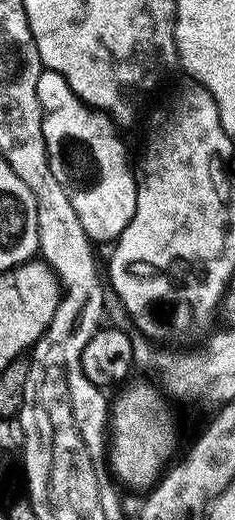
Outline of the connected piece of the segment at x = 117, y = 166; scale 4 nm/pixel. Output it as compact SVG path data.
M42 71L39 75L39 103L41 104L41 110L45 113L43 115L43 139L47 143L47 155L49 156L49 162L51 163L51 171L55 171L55 179L59 179L59 183L63 183L63 187L67 191L67 199L71 199L71 207L75 207L75 215L79 215L79 223L83 223L83 231L89 236L90 241L94 243L100 243L100 241L109 241L108 243L116 242L116 239L120 233L127 227L127 223L131 223L131 215L135 215L135 207L137 206L137 182L138 178L135 176L135 169L129 166L129 157L125 154L125 145L121 142L121 137L119 134L118 126L113 124L111 118L108 117L105 113L100 113L97 109L92 109L89 105L84 105L81 100L75 95L75 91L71 91L71 87L63 79L63 75L58 73L51 73L48 71Z

